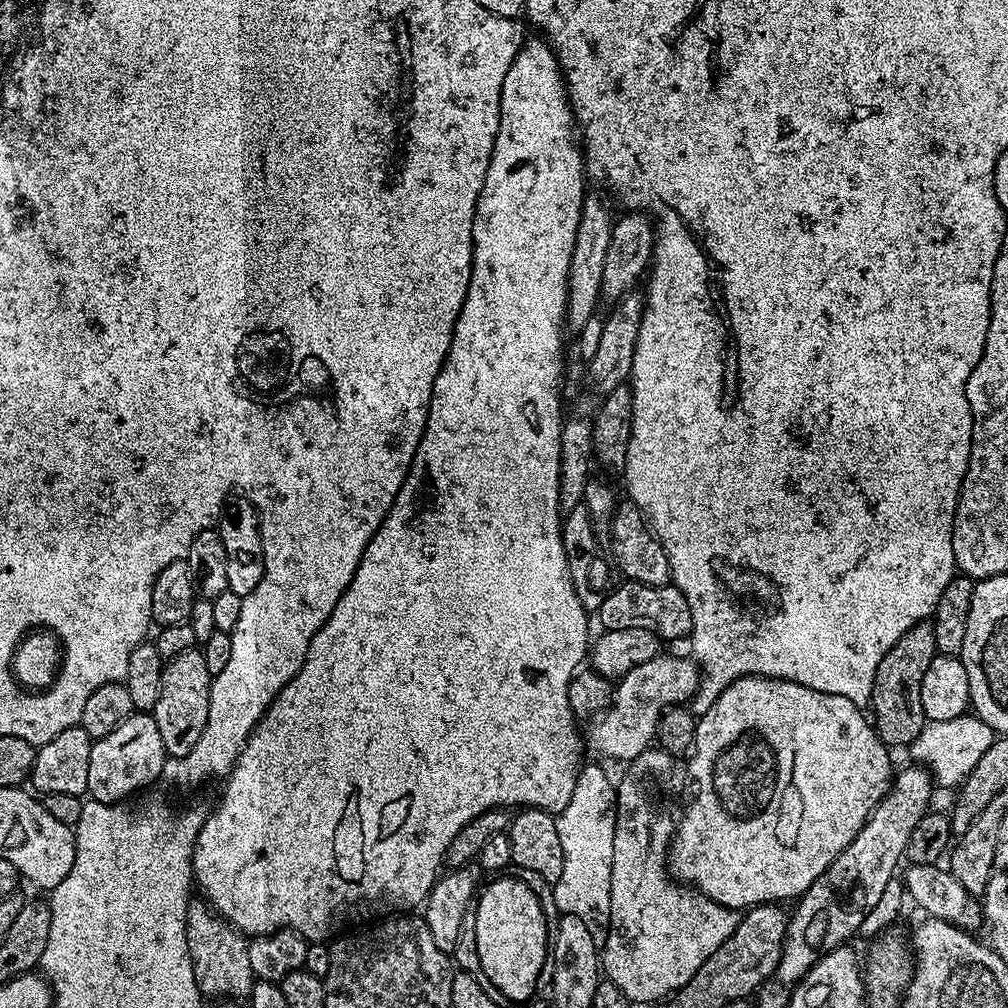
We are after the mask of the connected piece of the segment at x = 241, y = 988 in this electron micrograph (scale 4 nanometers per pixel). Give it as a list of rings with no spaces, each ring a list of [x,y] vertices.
[[[189,899],[188,913],[186,914],[186,942],[190,950],[190,958],[194,966],[194,978],[200,985],[201,993],[208,996],[240,996],[247,997],[252,991],[254,977],[250,970],[250,954],[248,953],[248,940],[245,933],[232,925],[227,917],[214,910],[207,899]]]

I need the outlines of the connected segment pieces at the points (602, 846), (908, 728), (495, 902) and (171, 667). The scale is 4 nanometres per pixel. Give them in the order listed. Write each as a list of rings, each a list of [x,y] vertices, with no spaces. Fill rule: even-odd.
[[[588,764],[576,774],[574,792],[556,816],[558,842],[562,842],[562,878],[551,889],[557,913],[577,916],[586,922],[590,934],[602,946],[608,937],[610,918],[610,874],[614,858],[616,789],[613,781],[596,764]]]
[[[919,622],[909,627],[882,659],[875,661],[874,679],[870,684],[872,708],[876,711],[874,727],[885,744],[889,746],[911,745],[924,728],[926,721],[920,701],[922,674],[926,674],[930,662],[937,654],[931,623]]]
[[[512,866],[506,874],[489,880],[492,881],[488,889],[479,893],[474,904],[480,971],[483,979],[489,980],[493,989],[505,1001],[523,1002],[533,999],[539,993],[536,992],[539,988],[547,989],[551,985],[552,977],[556,974],[555,911],[546,892],[543,892],[545,889],[536,886],[537,877],[525,868]]]
[[[199,647],[182,650],[166,661],[162,674],[162,694],[150,715],[156,719],[158,734],[162,734],[162,746],[169,757],[188,756],[202,736],[210,710],[210,694],[214,677],[206,670],[206,658]]]

